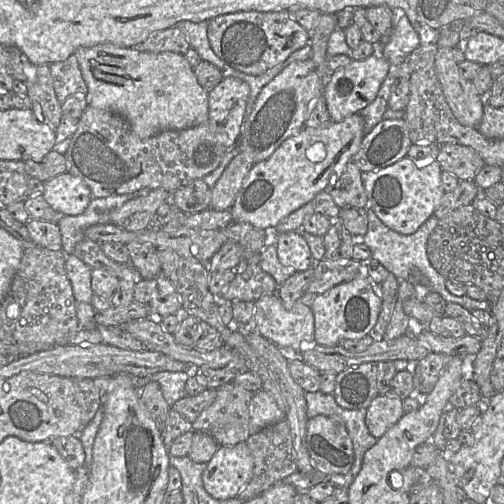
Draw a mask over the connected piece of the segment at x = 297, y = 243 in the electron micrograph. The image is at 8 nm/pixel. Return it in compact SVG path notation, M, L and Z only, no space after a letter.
M298 231L276 234L278 259L283 266L296 272L306 271L313 265L313 259L307 241Z

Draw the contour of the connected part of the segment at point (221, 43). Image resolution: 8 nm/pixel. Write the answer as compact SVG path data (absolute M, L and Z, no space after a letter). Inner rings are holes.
M245 11L217 16L209 21L207 34L211 48L217 57L235 70L253 76L261 75L285 62L293 52L303 48L310 41L310 32L294 21L287 11Z

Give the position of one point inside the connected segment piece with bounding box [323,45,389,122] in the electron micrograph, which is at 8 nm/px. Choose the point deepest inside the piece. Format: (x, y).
(351, 88)

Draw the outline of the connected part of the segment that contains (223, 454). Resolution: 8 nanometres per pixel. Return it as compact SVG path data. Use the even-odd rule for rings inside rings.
M246 442L219 446L206 463L203 486L217 500L235 498L251 481L253 470L254 459Z

